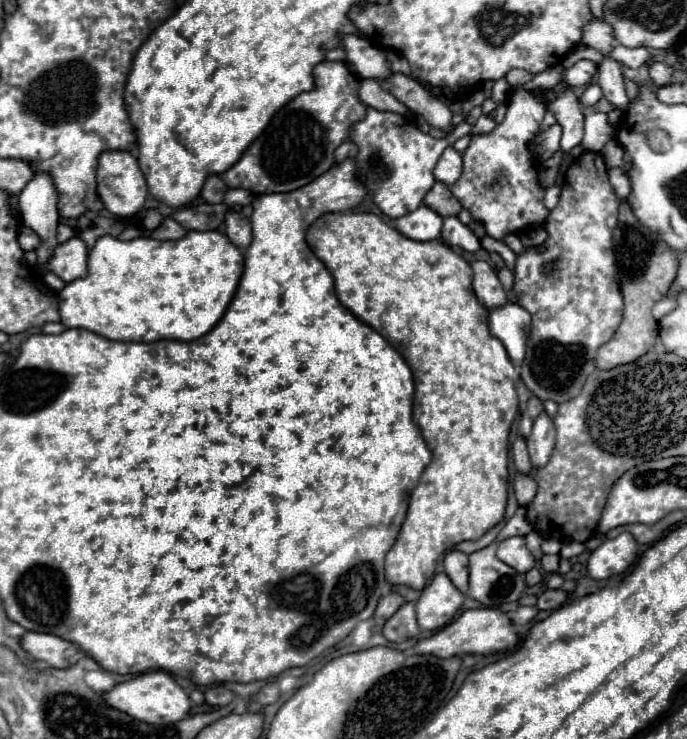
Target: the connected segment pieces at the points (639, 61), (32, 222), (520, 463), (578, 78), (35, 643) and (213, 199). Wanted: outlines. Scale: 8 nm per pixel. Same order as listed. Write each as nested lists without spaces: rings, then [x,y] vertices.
[[[616,45],[614,51],[612,51],[612,57],[616,61],[620,61],[622,65],[626,67],[632,67],[632,69],[640,69],[650,57],[652,57],[654,49],[648,49],[648,47],[636,47],[636,49],[628,49],[628,47],[622,47],[622,45]]]
[[[38,171],[34,179],[22,189],[18,201],[24,225],[34,229],[42,239],[42,245],[38,247],[36,253],[38,263],[44,263],[58,245],[56,227],[60,221],[60,211],[58,211],[58,189],[54,187],[52,175],[46,171]]]
[[[518,437],[512,445],[512,451],[514,451],[514,465],[520,473],[528,473],[532,463],[530,463],[530,457],[528,457],[528,449],[526,449],[526,439],[524,437]]]
[[[578,61],[570,67],[570,71],[566,71],[564,81],[568,87],[584,87],[590,85],[594,79],[594,63],[592,61]]]
[[[26,631],[20,637],[20,645],[34,659],[46,661],[50,667],[56,669],[68,667],[68,657],[78,651],[78,647],[70,641],[64,641],[50,633],[36,633],[36,631]]]
[[[210,175],[202,187],[202,199],[206,203],[222,203],[224,201],[224,193],[226,193],[226,183],[222,181],[220,175]]]

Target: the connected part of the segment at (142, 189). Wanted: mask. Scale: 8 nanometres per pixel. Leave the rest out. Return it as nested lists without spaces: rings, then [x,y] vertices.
[[[104,151],[98,157],[98,195],[104,203],[104,207],[118,217],[130,217],[138,213],[148,197],[144,175],[138,167],[136,157],[130,151]]]

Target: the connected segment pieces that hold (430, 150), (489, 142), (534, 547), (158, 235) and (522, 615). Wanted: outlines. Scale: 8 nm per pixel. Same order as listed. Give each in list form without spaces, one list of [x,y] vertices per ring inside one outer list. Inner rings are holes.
[[[368,107],[366,117],[350,127],[350,135],[346,141],[352,141],[358,147],[356,157],[352,157],[356,163],[356,177],[364,183],[368,195],[380,207],[380,211],[396,219],[420,207],[424,195],[436,183],[432,171],[442,151],[463,136],[470,135],[471,129],[471,125],[463,122],[444,139],[436,139],[420,131],[412,121],[404,119],[402,115]]]
[[[526,89],[514,91],[508,103],[506,119],[492,133],[474,135],[462,155],[464,173],[452,185],[452,193],[476,221],[484,223],[486,233],[494,239],[540,225],[550,213],[542,203],[544,189],[538,185],[538,165],[528,151],[528,141],[532,141],[540,131],[548,103],[554,99],[554,91],[546,91],[542,95],[534,95]]]
[[[532,531],[532,533],[528,533],[524,539],[526,539],[526,545],[528,545],[530,553],[534,555],[534,559],[536,559],[536,561],[540,561],[540,559],[542,559],[542,555],[544,555],[544,553],[542,553],[542,549],[540,549],[540,541],[542,541],[542,537],[540,537],[536,531]]]
[[[166,217],[160,227],[156,227],[152,233],[146,233],[152,239],[180,239],[186,235],[186,229],[182,229],[174,219]]]
[[[518,607],[516,613],[512,615],[512,623],[514,625],[526,625],[530,619],[534,619],[538,613],[536,607]]]

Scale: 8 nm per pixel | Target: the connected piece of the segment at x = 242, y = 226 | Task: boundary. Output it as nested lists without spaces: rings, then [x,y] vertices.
[[[228,211],[226,213],[226,219],[224,219],[224,225],[226,225],[226,235],[228,239],[240,247],[240,249],[246,249],[252,241],[252,229],[250,229],[250,221],[238,213],[238,211]]]

